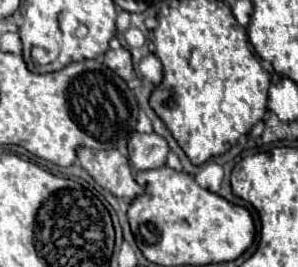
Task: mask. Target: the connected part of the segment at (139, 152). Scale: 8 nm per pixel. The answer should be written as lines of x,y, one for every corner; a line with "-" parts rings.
135,133
129,139
129,161
135,169
157,169
165,165
167,141
157,133

